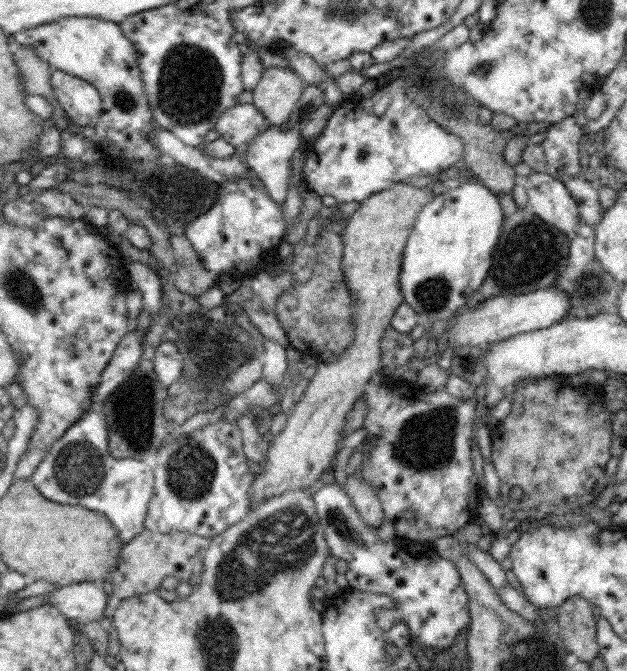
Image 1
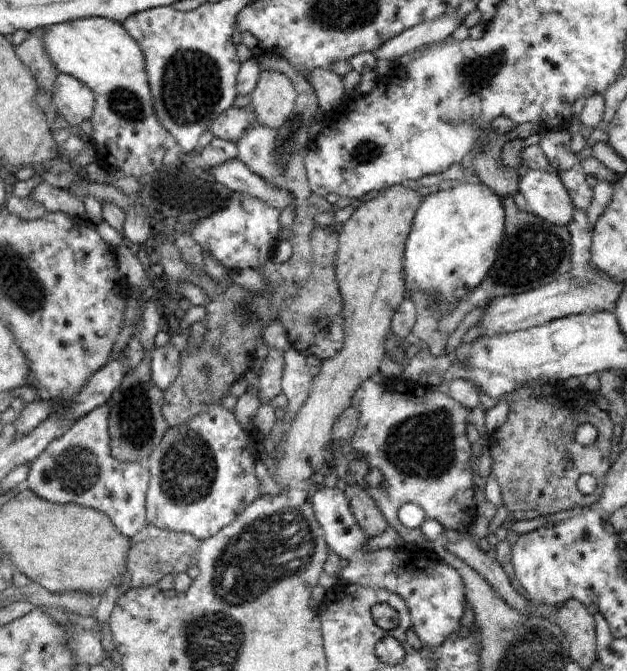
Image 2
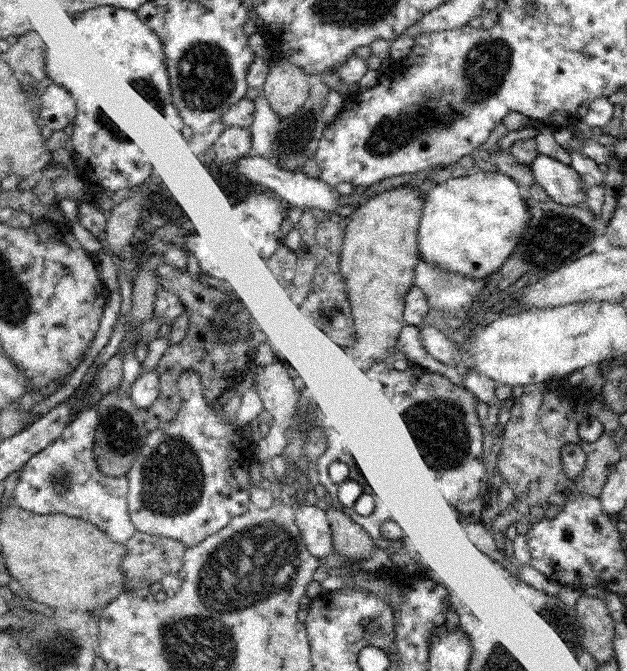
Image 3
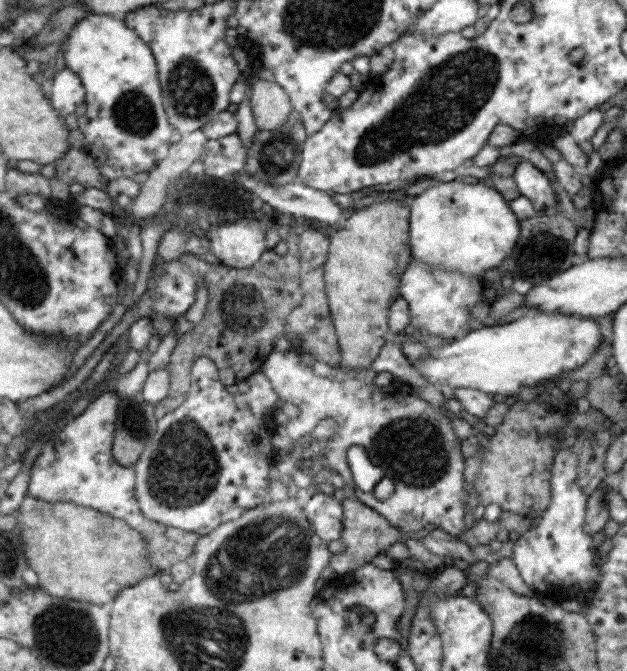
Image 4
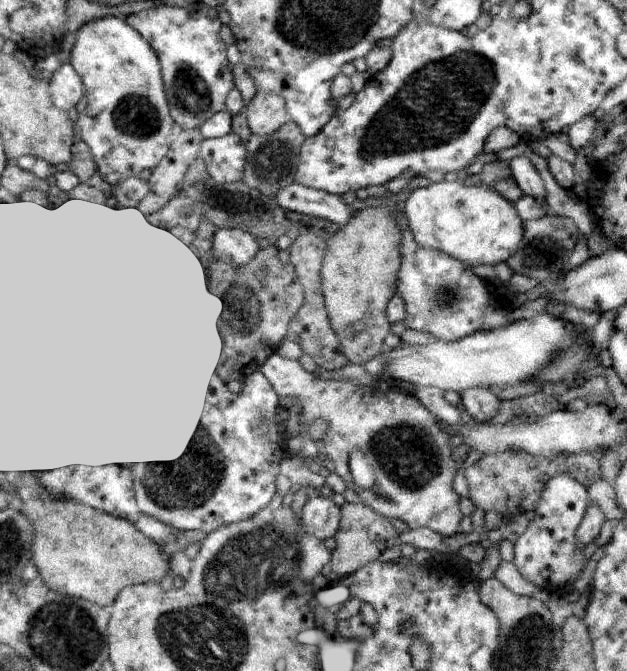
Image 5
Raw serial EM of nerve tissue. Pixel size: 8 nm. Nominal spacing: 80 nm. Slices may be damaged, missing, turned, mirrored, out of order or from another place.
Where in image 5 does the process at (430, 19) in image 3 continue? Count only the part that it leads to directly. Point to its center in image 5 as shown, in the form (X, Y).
(457, 11)

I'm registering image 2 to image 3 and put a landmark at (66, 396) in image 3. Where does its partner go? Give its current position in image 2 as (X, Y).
(82, 383)

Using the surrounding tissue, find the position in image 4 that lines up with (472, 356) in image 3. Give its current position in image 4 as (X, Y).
(457, 368)

